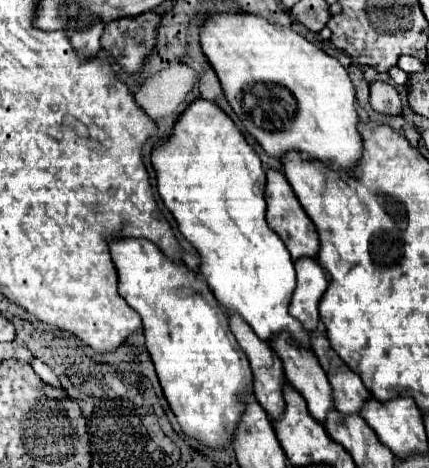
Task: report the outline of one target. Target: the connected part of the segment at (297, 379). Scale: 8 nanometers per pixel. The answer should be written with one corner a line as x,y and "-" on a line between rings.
280,335
272,347
282,359
286,381
306,399
310,415
318,423
326,423
328,413
334,411
334,397
326,373
314,353
304,351
304,347
296,347
288,335

